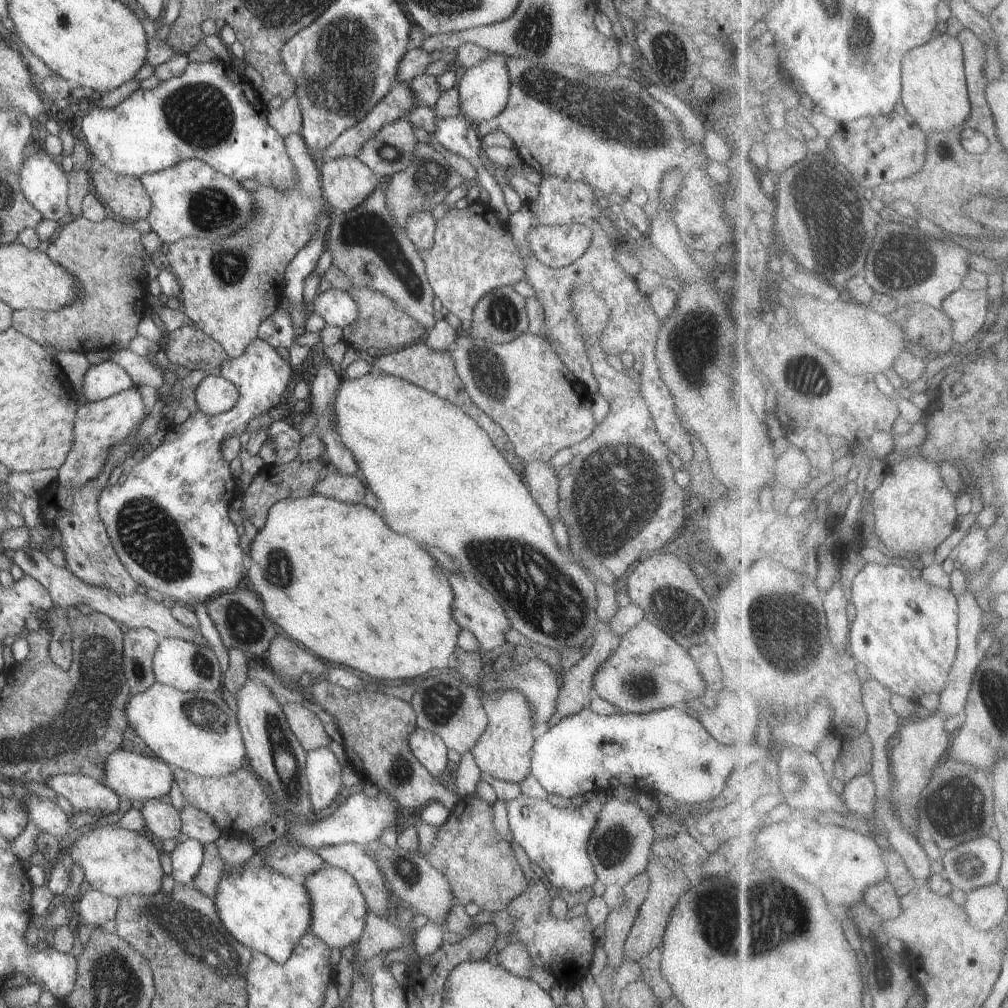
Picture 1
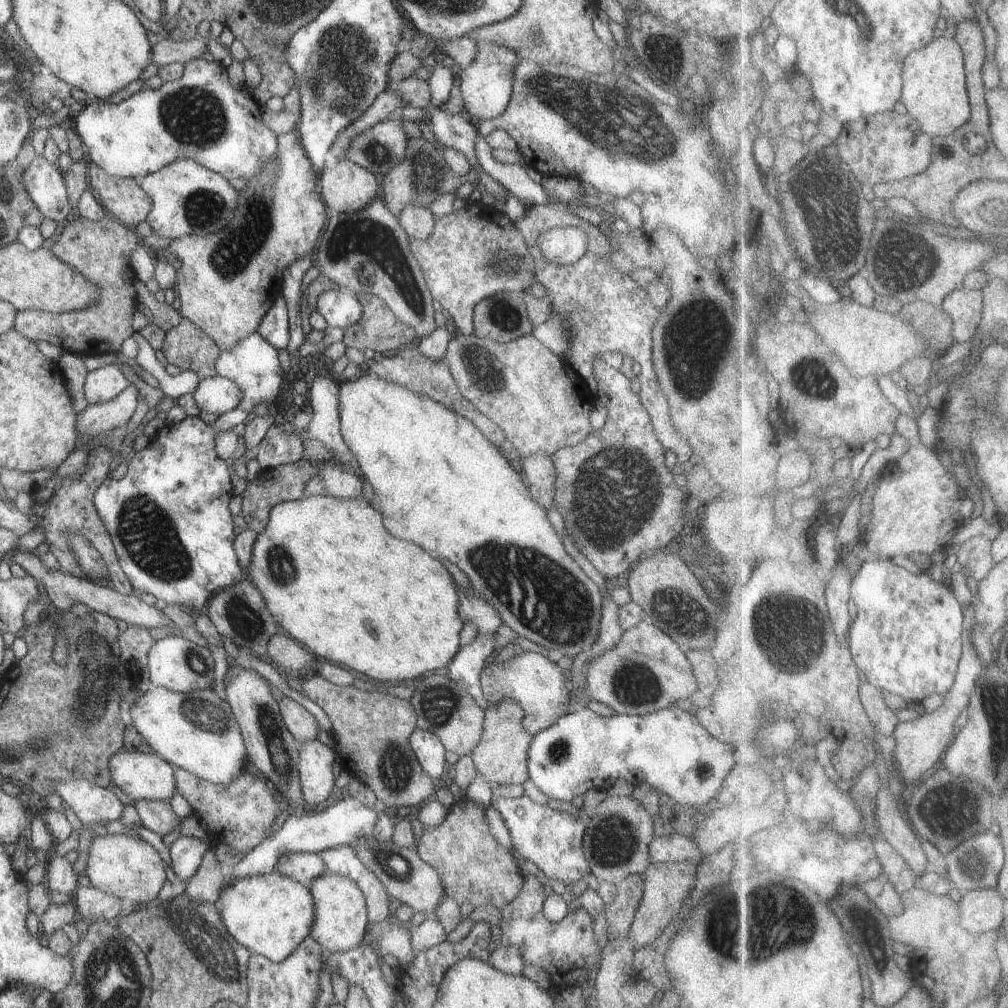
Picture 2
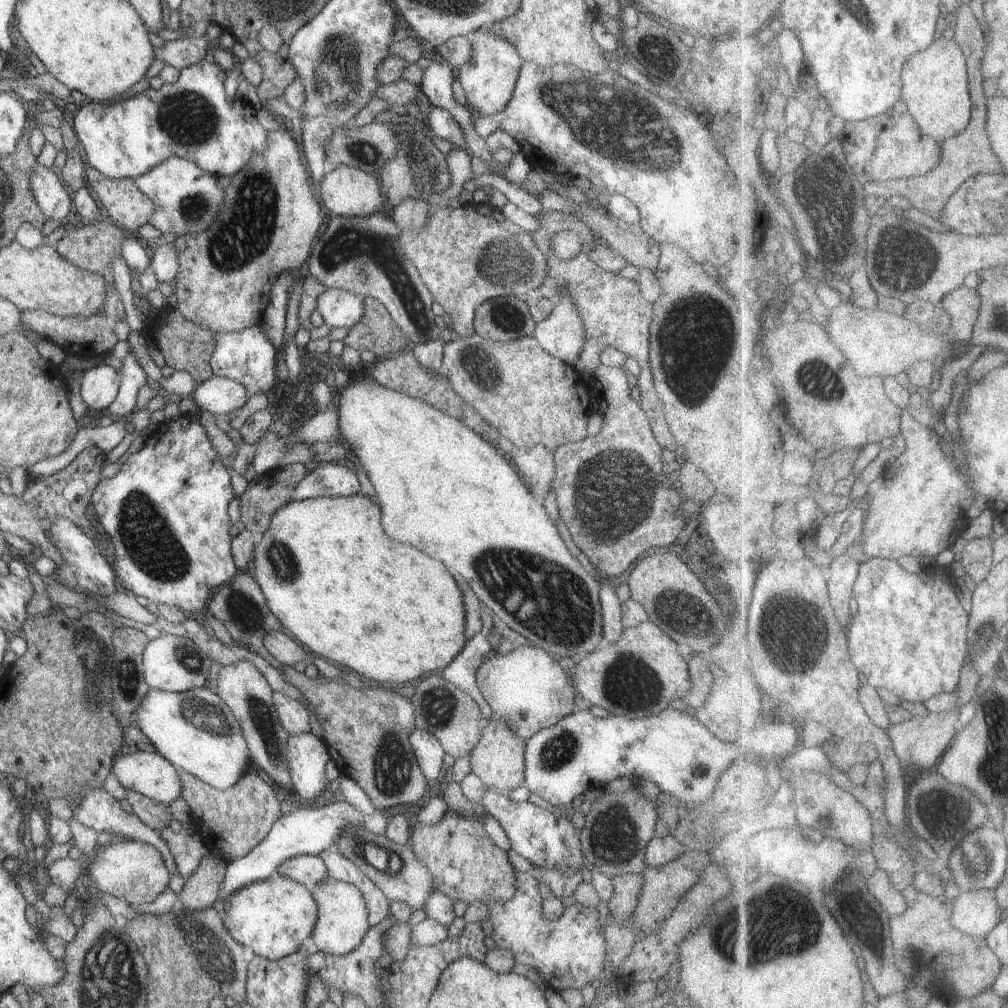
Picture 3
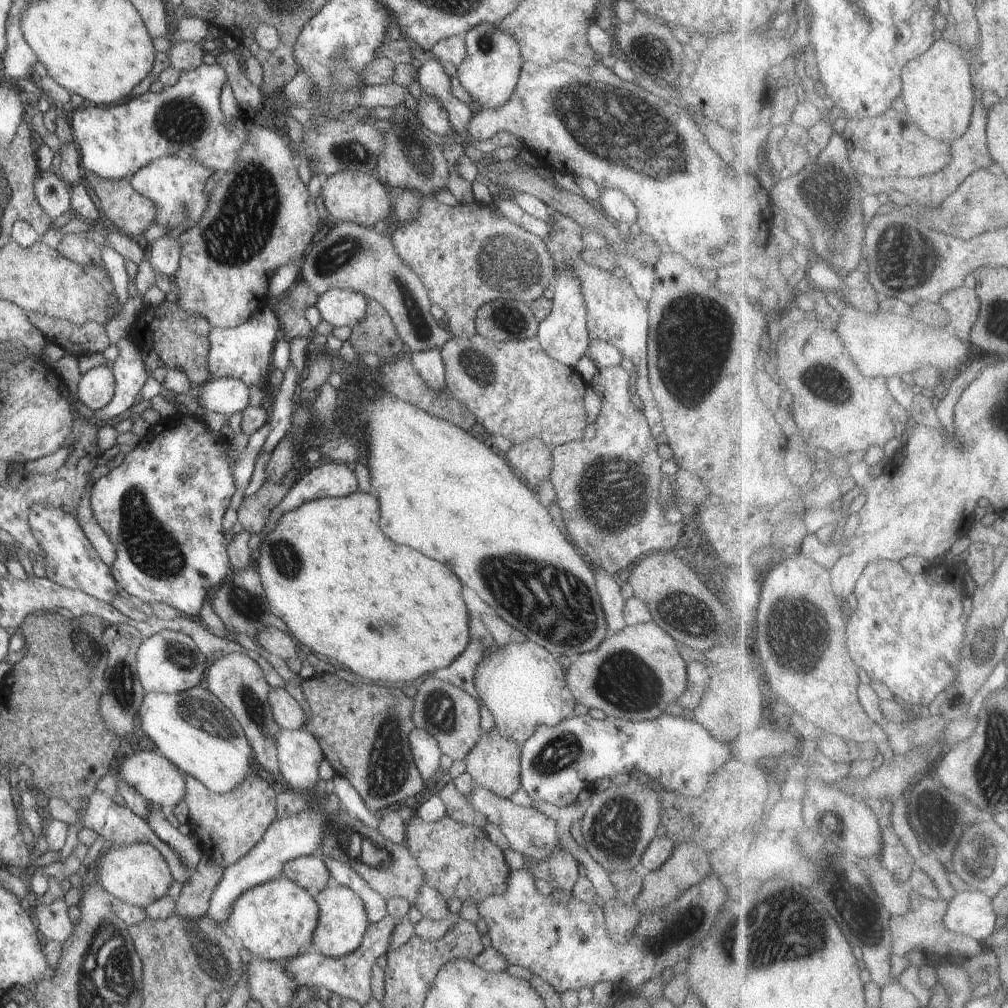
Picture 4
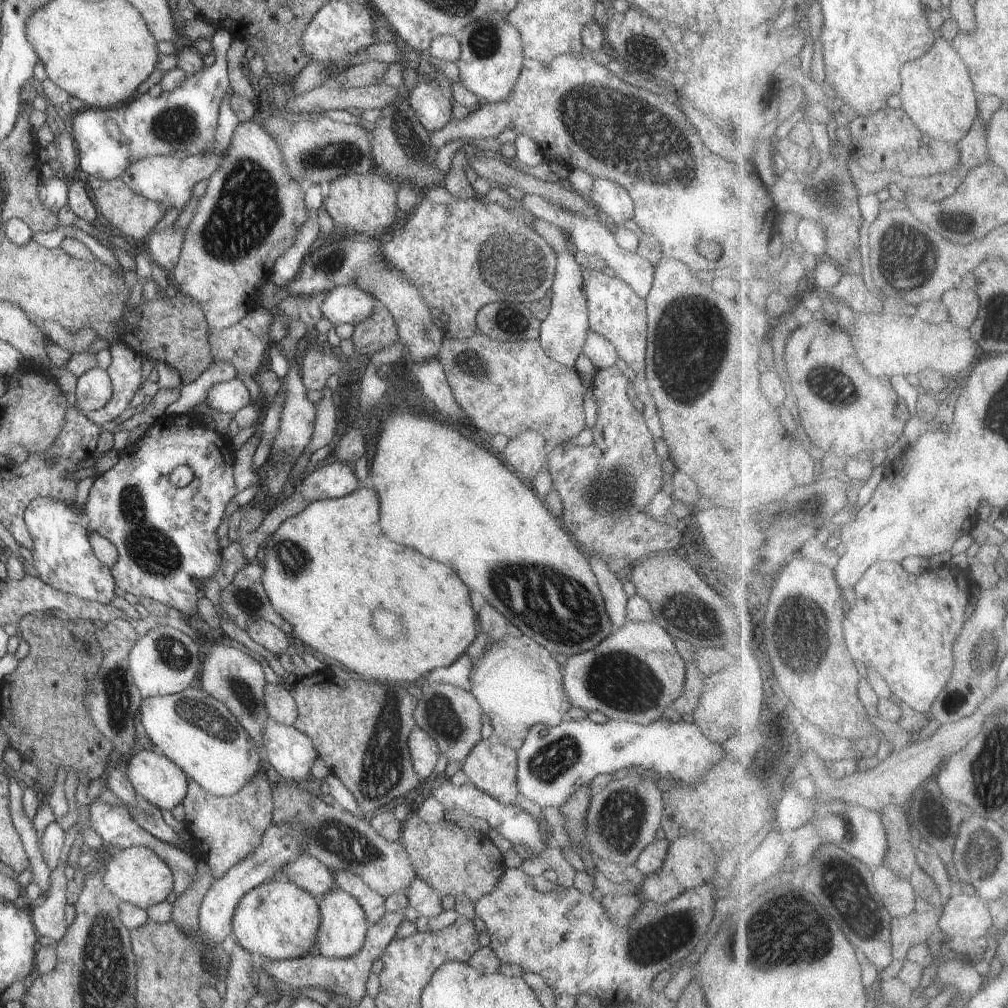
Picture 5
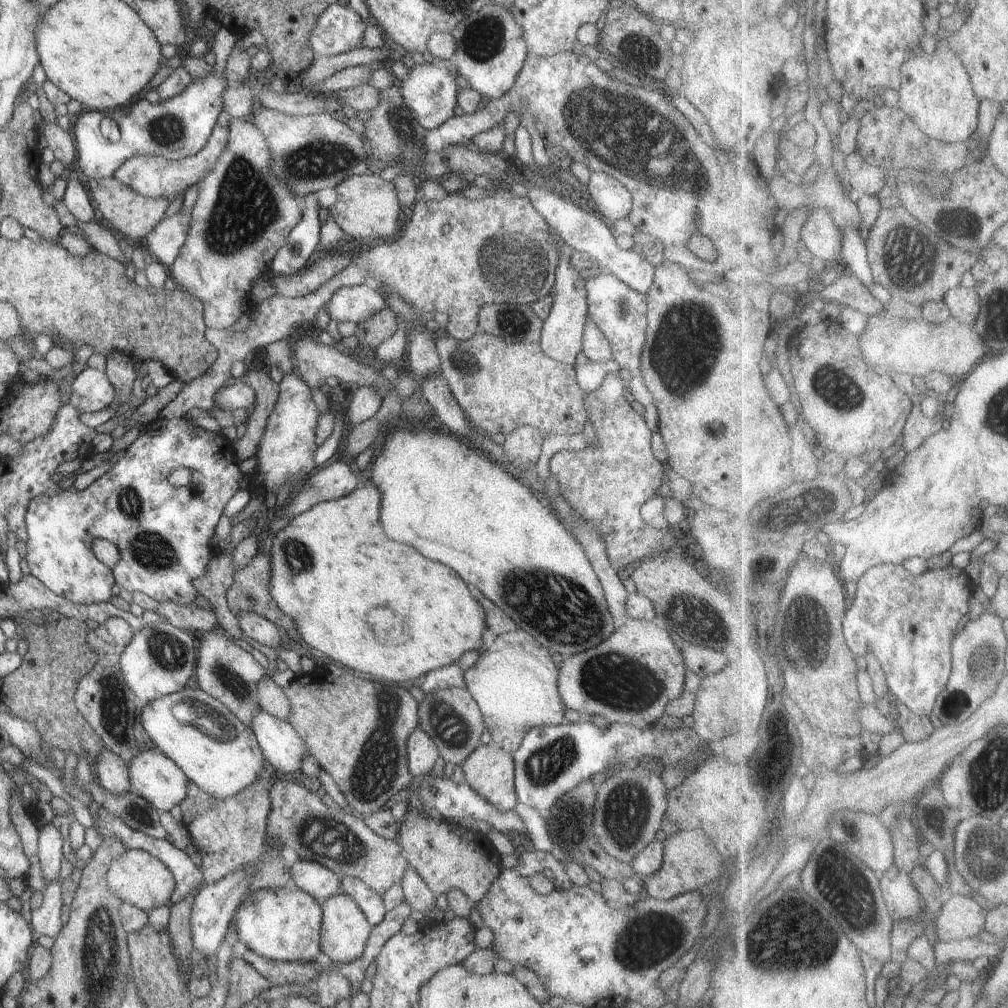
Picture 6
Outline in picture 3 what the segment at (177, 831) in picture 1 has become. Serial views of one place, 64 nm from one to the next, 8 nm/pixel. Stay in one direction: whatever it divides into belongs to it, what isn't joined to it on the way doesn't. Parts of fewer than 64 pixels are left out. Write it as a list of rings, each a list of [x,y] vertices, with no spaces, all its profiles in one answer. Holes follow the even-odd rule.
[[[127,791],[127,799],[133,808],[132,813],[152,830],[160,831],[168,827],[174,819],[167,804],[157,803],[155,800],[134,791]]]

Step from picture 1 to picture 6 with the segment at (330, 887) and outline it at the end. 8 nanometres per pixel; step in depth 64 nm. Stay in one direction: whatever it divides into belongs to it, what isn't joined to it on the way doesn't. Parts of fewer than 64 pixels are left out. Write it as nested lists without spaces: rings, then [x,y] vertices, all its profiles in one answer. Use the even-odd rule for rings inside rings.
[[[340,892],[320,902],[320,905],[323,912],[320,939],[323,959],[335,963],[349,963],[359,959],[366,950],[366,943],[372,934],[373,926],[360,910],[357,902],[354,899],[350,900]]]

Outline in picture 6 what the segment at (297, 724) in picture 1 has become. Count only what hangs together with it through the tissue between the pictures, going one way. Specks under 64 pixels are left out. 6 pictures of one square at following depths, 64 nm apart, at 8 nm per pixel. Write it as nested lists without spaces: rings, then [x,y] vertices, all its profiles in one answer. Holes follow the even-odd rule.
[[[266,675],[257,682],[257,693],[262,710],[274,718],[287,722],[291,704],[284,688]]]

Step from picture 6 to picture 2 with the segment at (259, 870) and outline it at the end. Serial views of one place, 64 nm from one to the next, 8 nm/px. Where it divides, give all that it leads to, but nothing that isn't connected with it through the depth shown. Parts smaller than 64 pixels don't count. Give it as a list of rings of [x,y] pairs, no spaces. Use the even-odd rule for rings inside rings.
[[[175,767],[174,776],[175,792],[179,792],[190,803],[201,821],[207,822],[216,838],[222,839],[221,842],[226,842],[241,853],[249,853],[266,839],[272,822],[282,812],[274,800],[274,794],[266,785],[266,780],[252,768],[244,770],[227,785],[212,784],[180,767]]]

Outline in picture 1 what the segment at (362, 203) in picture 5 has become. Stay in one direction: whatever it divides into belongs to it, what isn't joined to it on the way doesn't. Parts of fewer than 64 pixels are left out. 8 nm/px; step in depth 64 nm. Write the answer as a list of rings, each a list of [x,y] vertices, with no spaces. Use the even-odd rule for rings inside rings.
[[[354,155],[330,159],[318,167],[326,204],[342,213],[354,210],[382,183],[374,171]]]

